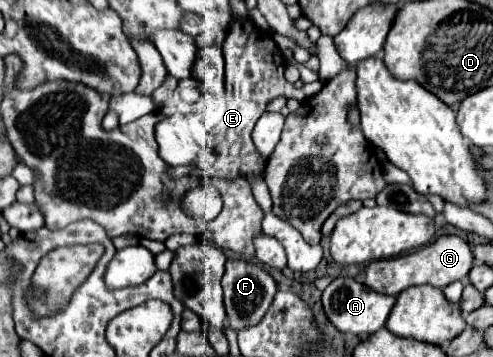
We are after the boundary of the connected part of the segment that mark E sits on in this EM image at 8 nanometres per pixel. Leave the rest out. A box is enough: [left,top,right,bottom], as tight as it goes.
[178,18,323,184]

